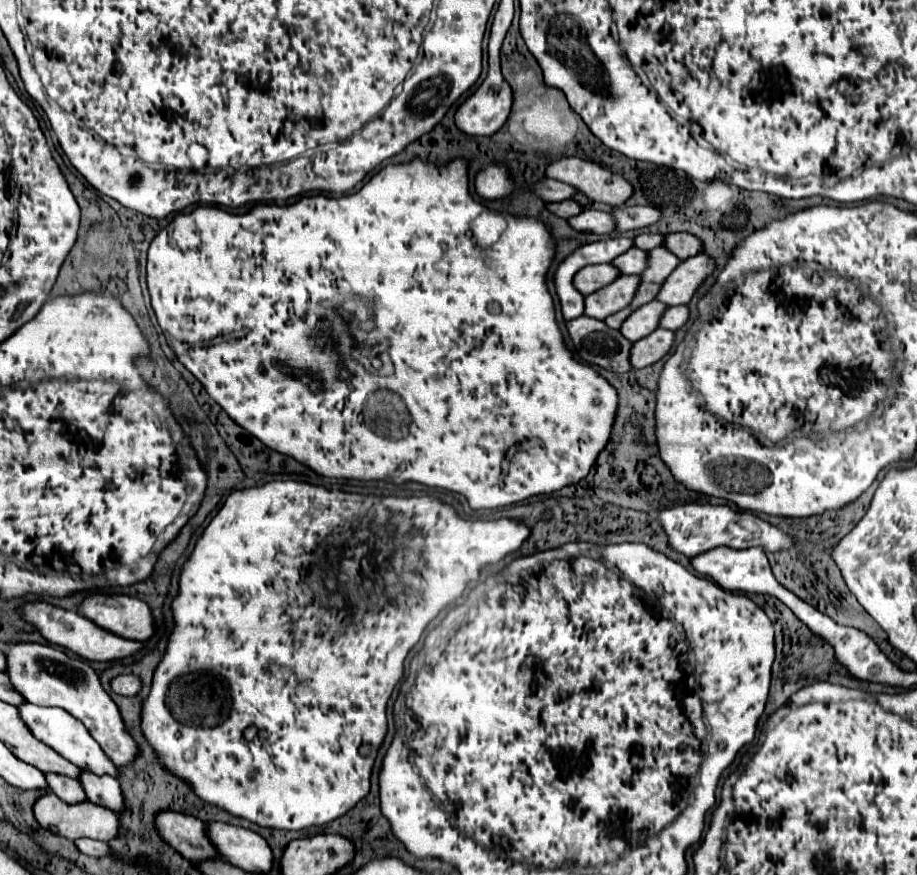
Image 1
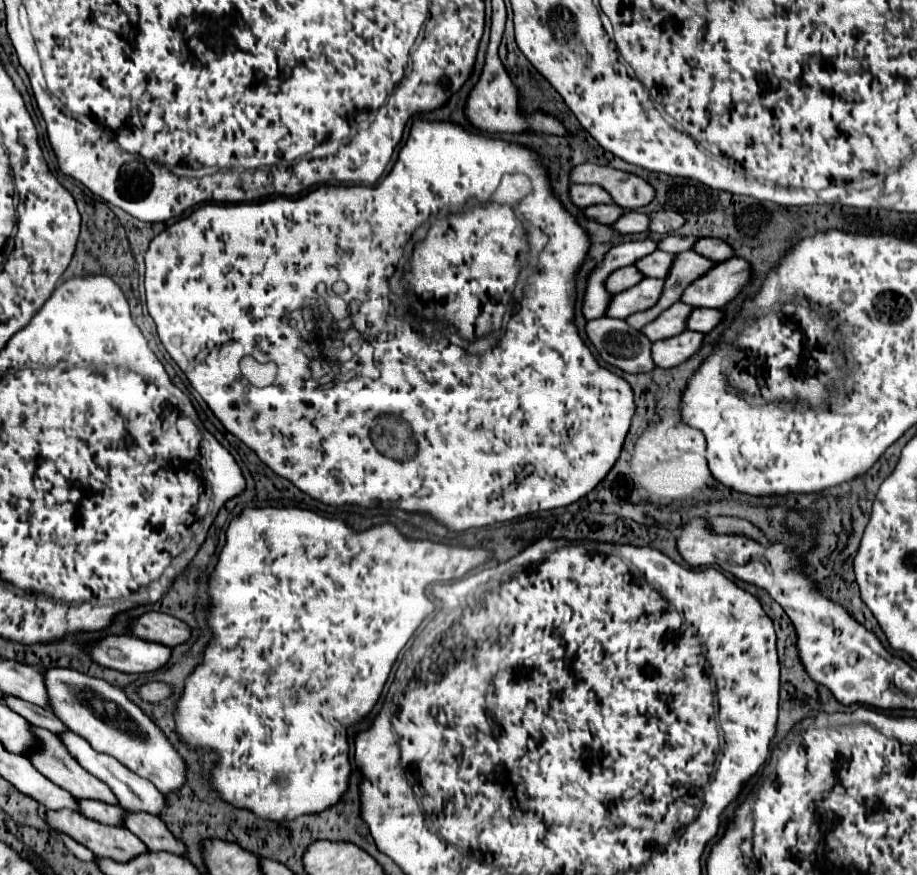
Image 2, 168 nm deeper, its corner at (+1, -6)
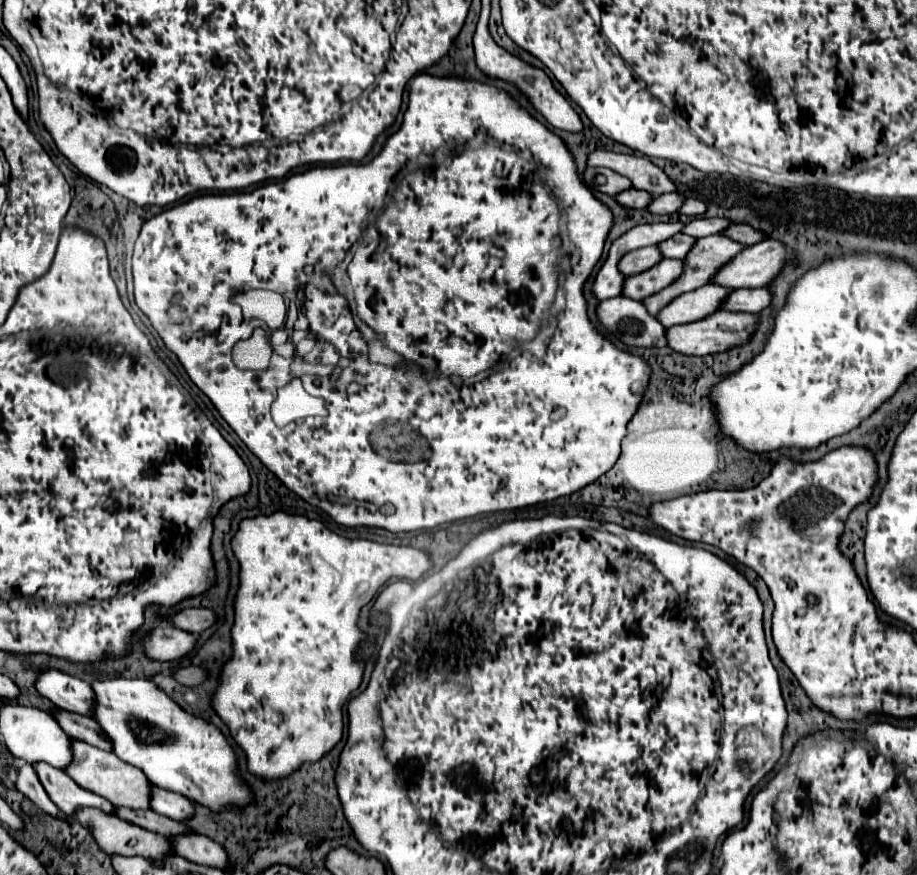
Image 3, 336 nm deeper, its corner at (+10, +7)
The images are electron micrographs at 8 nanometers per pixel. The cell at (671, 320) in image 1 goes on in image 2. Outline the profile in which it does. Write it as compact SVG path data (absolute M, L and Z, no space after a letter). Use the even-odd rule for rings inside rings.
M694 309L688 317L688 329L708 333L714 327L718 327L722 323L722 319L724 319L722 309Z

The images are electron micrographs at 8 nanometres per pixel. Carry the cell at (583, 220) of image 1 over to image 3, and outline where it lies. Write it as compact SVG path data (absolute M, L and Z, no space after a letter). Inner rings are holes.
M657 194L651 198L647 204L649 214L673 214L681 206L681 196L679 194Z

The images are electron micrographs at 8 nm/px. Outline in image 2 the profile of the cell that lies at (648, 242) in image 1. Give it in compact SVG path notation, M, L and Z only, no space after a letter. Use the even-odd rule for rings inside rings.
M668 235L668 237L664 237L664 239L658 243L658 249L670 251L670 253L680 253L680 251L692 249L698 239L700 239L700 237L694 237L694 235L690 235L690 237L684 237L684 235Z

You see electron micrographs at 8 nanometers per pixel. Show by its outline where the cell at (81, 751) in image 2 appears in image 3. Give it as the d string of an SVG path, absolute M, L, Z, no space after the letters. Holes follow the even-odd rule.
M151 786L149 806L153 812L167 816L167 818L175 818L175 820L191 818L191 814L193 814L193 806L191 806L189 798L175 794L171 790L159 788L159 786Z

